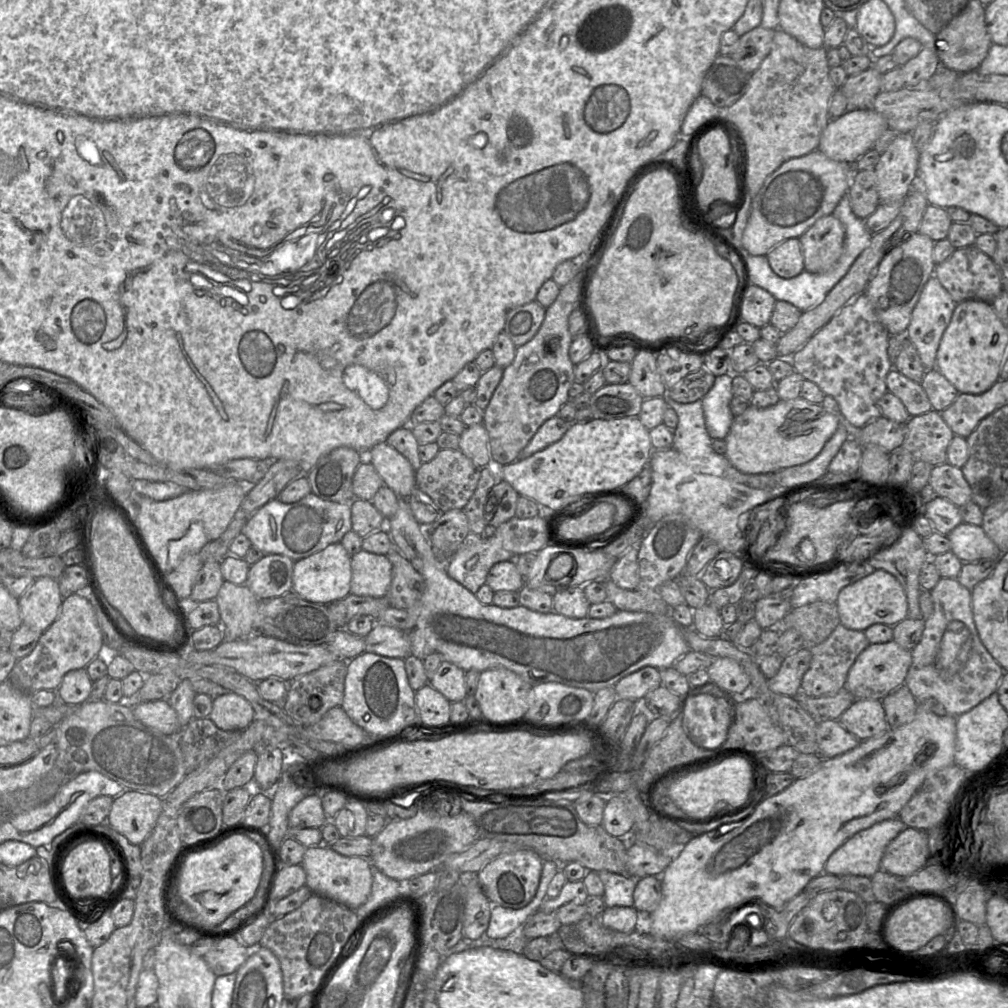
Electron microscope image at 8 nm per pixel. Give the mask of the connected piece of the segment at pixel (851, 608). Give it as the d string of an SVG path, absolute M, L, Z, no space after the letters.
M875 569L867 576L842 588L836 605L840 624L852 630L864 631L877 623L895 626L908 615L908 601L902 585L892 574L881 569Z

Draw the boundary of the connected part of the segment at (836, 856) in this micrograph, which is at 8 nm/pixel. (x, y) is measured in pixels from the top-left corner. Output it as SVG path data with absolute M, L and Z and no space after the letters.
M893 817L858 832L830 855L824 873L872 877L881 868L885 848L904 827Z

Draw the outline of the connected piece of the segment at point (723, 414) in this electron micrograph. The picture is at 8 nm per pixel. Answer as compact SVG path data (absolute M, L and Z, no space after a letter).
M724 374L716 376L712 388L701 399L706 430L712 440L724 440L727 436L734 415L730 409L732 377L741 374Z

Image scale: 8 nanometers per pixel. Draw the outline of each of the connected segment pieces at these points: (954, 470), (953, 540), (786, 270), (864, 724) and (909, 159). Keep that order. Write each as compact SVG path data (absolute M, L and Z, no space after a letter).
M943 463L931 470L928 484L930 496L942 497L960 507L972 501L972 490L961 468Z
M962 522L948 535L951 552L962 563L973 563L981 560L997 560L1002 552L986 535L981 526Z
M799 238L780 242L766 256L772 270L782 278L793 278L804 270L804 256Z
M855 699L838 721L860 741L879 736L888 729L881 700Z
M912 132L899 133L881 154L874 168L880 203L905 199L916 184L919 154Z

